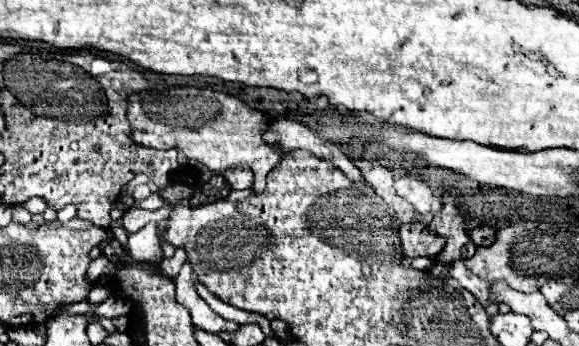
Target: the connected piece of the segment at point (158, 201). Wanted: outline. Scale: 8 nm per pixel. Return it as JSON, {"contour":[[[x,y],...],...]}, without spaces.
{"contour":[[[151,193],[147,199],[141,201],[135,201],[134,206],[153,211],[153,209],[159,209],[165,205],[165,201],[159,197],[159,193]]]}

